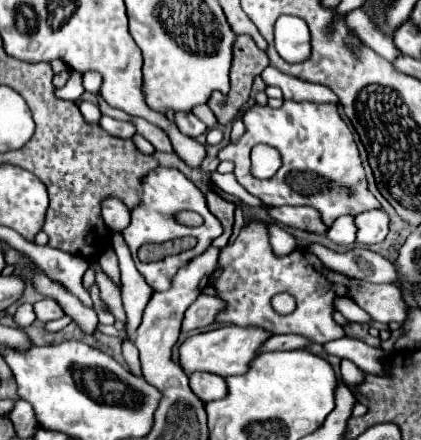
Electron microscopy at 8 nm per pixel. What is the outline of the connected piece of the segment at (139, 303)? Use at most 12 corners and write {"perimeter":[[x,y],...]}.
{"perimeter":[[121,234],[113,250],[121,268],[127,336],[141,322],[153,288],[137,272]]}

